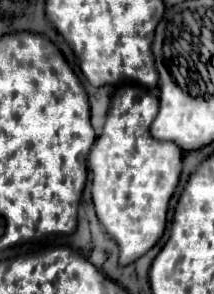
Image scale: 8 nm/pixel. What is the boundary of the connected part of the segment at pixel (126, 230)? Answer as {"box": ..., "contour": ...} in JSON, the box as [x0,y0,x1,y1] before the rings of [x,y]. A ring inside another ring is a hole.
{"box":[89,84,181,264],"contour":[[[141,84],[121,86],[111,102],[101,136],[89,152],[93,172],[93,204],[99,222],[119,244],[119,264],[131,264],[143,256],[163,234],[167,206],[181,174],[181,148],[155,140],[149,132],[159,112],[159,98]]]}

